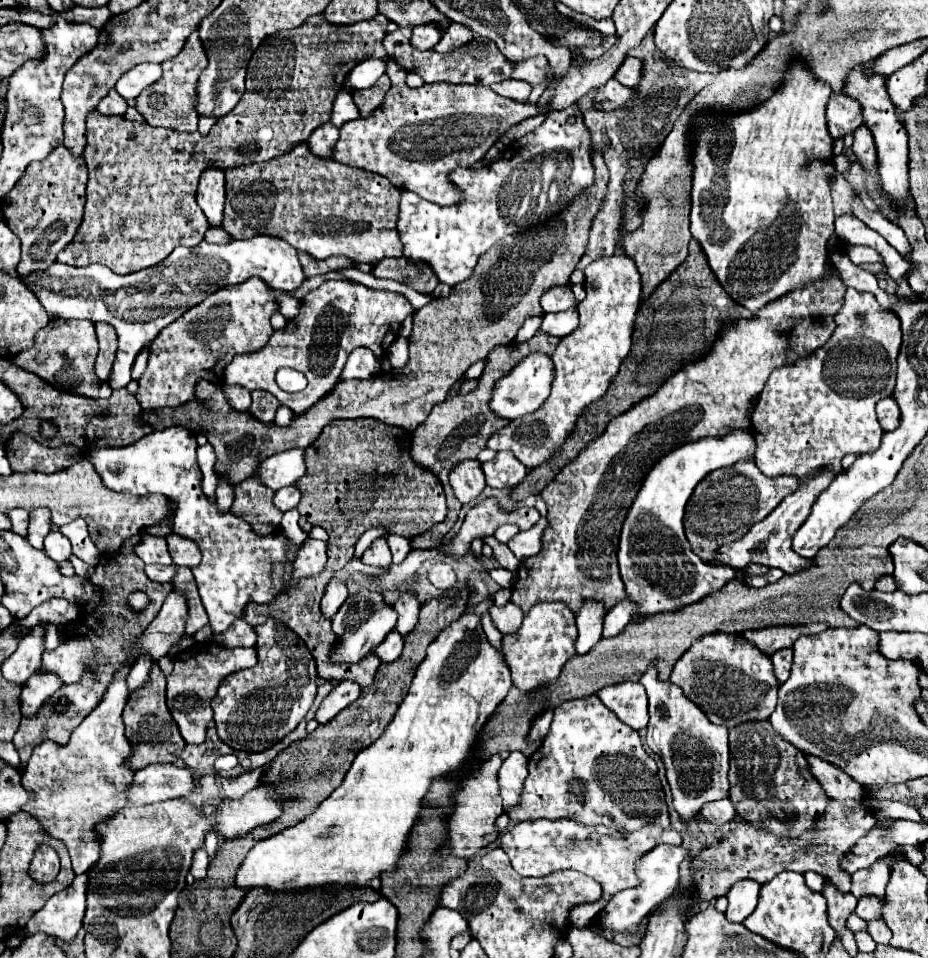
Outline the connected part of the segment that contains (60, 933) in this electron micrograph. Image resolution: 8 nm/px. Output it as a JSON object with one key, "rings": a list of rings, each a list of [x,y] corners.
{"rings":[[[89,874],[75,876],[73,884],[65,888],[63,892],[57,892],[25,926],[25,934],[37,934],[45,932],[49,936],[61,938],[65,942],[73,940],[83,926],[83,916],[87,908],[87,884]]]}

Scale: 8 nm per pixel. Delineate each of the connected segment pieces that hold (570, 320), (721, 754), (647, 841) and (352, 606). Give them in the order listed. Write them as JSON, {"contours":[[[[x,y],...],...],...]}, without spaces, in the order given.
{"contours":[[[[569,308],[565,312],[557,312],[557,314],[545,314],[543,324],[539,330],[551,336],[567,336],[571,334],[579,324],[579,314],[575,308]]],[[[653,666],[639,680],[649,696],[649,726],[647,726],[647,744],[649,748],[665,762],[667,780],[673,794],[673,806],[681,814],[683,824],[695,820],[699,808],[705,802],[721,800],[729,796],[729,742],[727,728],[715,726],[709,718],[689,702],[681,688],[671,682],[661,682]]],[[[527,820],[511,826],[500,837],[500,846],[509,853],[513,868],[521,876],[547,876],[555,870],[577,870],[591,878],[595,878],[602,886],[602,897],[594,903],[576,906],[571,910],[569,920],[571,927],[583,928],[592,921],[609,898],[625,888],[635,888],[641,880],[635,874],[637,856],[649,852],[657,844],[681,844],[683,838],[673,828],[659,828],[659,826],[645,826],[635,832],[611,832],[603,828],[585,828],[573,820]]],[[[359,588],[351,594],[345,604],[339,608],[337,616],[333,616],[333,632],[337,634],[339,642],[333,648],[331,660],[333,662],[359,662],[365,654],[369,654],[397,624],[397,612],[383,600],[379,588]]]]}

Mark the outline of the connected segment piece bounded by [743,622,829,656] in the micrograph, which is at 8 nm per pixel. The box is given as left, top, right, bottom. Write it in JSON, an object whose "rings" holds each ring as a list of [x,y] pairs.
{"rings":[[[819,622],[819,624],[809,624],[809,626],[769,626],[761,630],[747,630],[743,636],[753,642],[761,652],[771,656],[773,652],[781,648],[791,648],[799,636],[805,634],[819,634],[827,630],[829,624]]]}

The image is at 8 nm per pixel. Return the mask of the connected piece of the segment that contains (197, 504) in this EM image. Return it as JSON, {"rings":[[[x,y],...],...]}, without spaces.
{"rings":[[[173,426],[173,428],[165,428],[165,430],[155,430],[155,432],[147,434],[145,438],[141,438],[139,442],[131,444],[131,446],[95,448],[95,450],[91,450],[89,458],[91,458],[91,464],[95,468],[99,468],[99,476],[101,476],[105,486],[109,486],[113,490],[139,494],[139,496],[145,496],[145,494],[151,494],[151,492],[161,492],[161,494],[169,496],[173,502],[179,504],[179,508],[175,512],[175,520],[173,520],[173,532],[179,534],[179,536],[191,538],[201,548],[203,558],[201,558],[201,564],[193,568],[193,576],[195,576],[195,582],[197,582],[197,588],[199,588],[201,602],[207,610],[209,624],[211,624],[215,634],[221,634],[231,626],[231,622],[235,618],[241,618],[245,614],[245,606],[249,602],[267,604],[279,592],[283,592],[283,578],[281,576],[283,576],[283,566],[287,562],[287,540],[279,532],[275,532],[271,536],[265,536],[265,538],[259,538],[243,518],[239,520],[231,512],[219,514],[217,504],[211,504],[205,498],[205,494],[201,492],[203,474],[197,466],[195,452],[197,452],[195,434],[187,428]]]}

